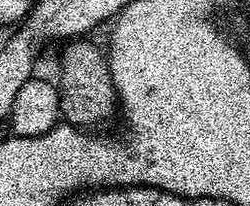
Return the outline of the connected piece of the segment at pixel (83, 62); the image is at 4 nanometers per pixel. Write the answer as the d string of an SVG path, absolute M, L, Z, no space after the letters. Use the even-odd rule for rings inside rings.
M85 37L74 38L64 44L65 52L61 55L61 81L59 90L61 112L64 122L72 127L82 129L97 129L100 123L105 123L118 110L117 91L113 88L113 78L109 72L109 60L106 52L101 51L93 43L88 43Z

